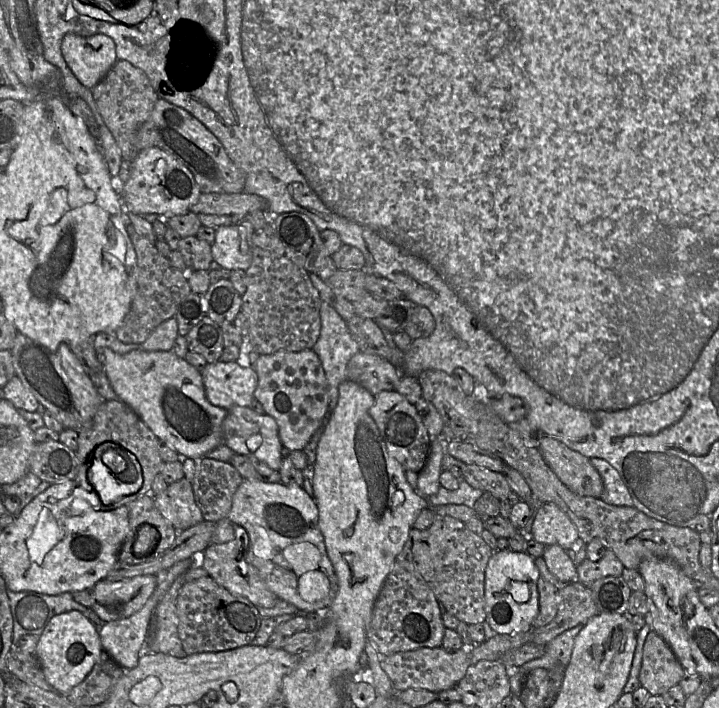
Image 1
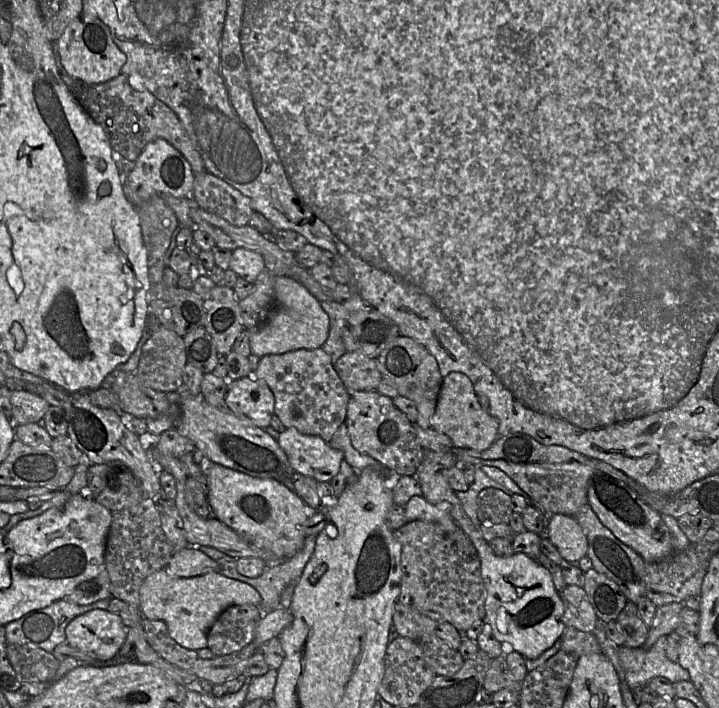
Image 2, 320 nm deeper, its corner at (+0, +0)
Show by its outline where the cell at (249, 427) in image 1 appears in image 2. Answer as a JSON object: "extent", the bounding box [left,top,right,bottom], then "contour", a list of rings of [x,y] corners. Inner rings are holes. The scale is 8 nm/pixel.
{"extent":[277,428,344,482],"contour":[[[295,428],[284,429],[277,442],[293,470],[317,482],[330,482],[344,460],[341,450],[332,448],[319,436],[305,435]]]}

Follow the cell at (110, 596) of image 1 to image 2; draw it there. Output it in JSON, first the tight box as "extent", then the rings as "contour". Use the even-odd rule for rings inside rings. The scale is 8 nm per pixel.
{"extent":[164,547,218,577],"contour":[[[186,547],[175,551],[164,568],[177,577],[196,577],[218,572],[218,563],[196,548]]]}

